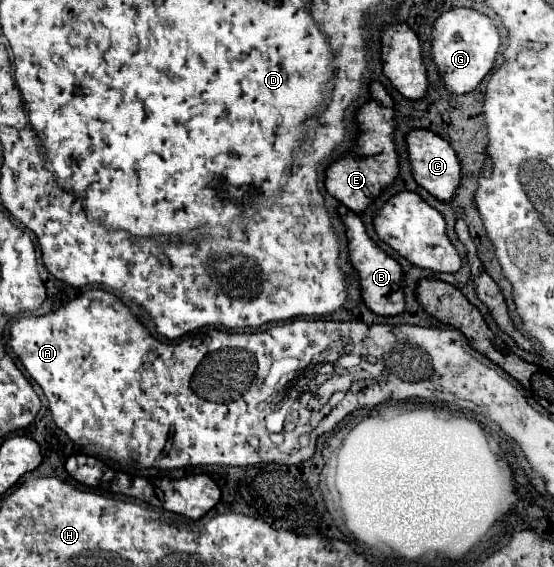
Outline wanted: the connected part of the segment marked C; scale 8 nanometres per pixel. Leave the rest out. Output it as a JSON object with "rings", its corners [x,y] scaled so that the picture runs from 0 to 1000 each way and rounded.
{"rings":[[[747,229],[733,240],[733,250],[736,250],[747,317],[765,335],[773,335],[787,353],[812,356],[823,346],[823,335],[830,328],[830,314],[834,314],[830,282],[827,282],[827,272],[819,268],[819,261],[801,243],[794,243],[791,236],[776,233],[776,229]]]}

